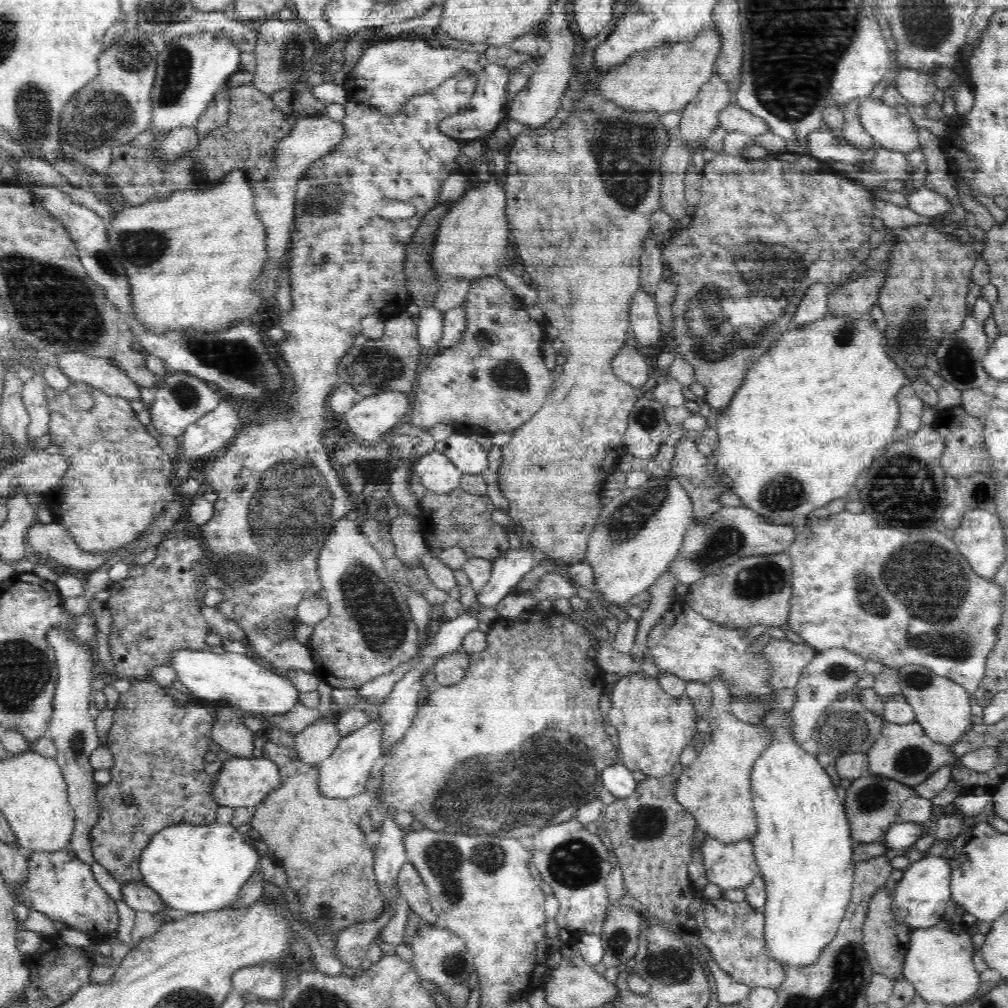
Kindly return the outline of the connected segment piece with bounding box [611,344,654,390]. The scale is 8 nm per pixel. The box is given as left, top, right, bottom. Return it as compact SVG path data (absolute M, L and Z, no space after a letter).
M625 344L611 363L614 374L637 390L646 384L654 369L648 365L646 357L637 351L636 345L630 344Z

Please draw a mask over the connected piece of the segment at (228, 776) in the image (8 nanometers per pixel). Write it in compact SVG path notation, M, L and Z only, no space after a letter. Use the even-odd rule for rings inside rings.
M232 757L227 760L218 774L218 779L213 782L213 801L222 808L240 808L240 806L256 807L270 791L277 789L282 782L279 768L274 761L263 757Z

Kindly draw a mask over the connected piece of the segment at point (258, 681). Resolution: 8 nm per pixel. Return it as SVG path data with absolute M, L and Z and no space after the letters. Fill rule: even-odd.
M176 649L167 664L177 674L177 685L192 698L204 700L229 700L231 706L243 711L265 714L284 714L298 703L296 687L285 673L277 672L264 665L255 656L225 652L218 654L208 651Z

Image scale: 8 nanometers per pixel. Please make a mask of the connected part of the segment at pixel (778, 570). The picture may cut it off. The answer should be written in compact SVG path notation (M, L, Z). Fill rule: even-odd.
M786 551L746 556L690 585L681 600L724 628L749 628L756 624L780 627L787 622L789 616L792 573L792 559Z

